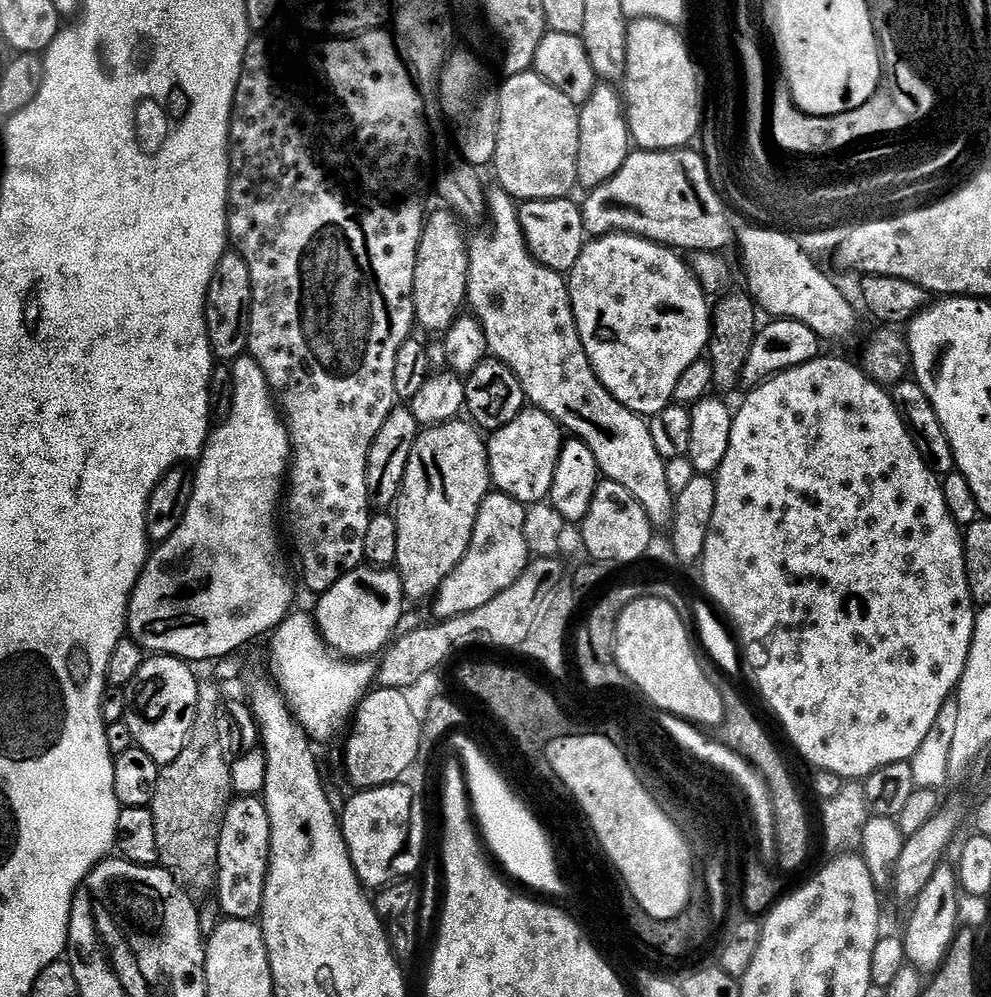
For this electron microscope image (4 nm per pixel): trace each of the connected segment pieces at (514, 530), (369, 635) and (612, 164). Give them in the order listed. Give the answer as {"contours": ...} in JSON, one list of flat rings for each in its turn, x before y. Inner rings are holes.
{"contours":[[[490,492,484,497,467,552,437,591,438,600,434,606,437,619,454,619,470,613,515,583,530,558,522,532,525,511,523,505,504,493]],[[359,566,341,575,317,600,316,622,332,652,346,660,364,660,389,643,390,632,402,616,406,597,400,573,395,569]],[[597,85,589,100,579,109,579,148,576,177,579,187,591,190,606,183,616,175,630,154,631,141,624,104,619,94,610,86]]]}

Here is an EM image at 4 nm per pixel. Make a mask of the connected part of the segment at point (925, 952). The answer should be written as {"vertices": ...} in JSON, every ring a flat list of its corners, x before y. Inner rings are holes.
{"vertices":[[937,867,929,882,911,907,912,914,903,937,904,954,907,963,920,972,937,971,942,966,958,930,958,881,950,867],[958,922,958,923,957,923]]}

